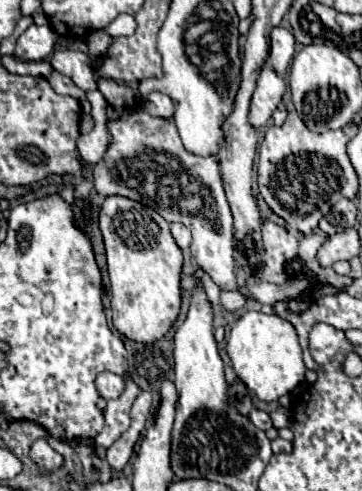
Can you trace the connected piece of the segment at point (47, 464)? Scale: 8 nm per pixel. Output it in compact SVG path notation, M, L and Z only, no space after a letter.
M37 439L35 445L31 447L29 457L41 469L41 473L45 473L45 475L63 467L63 463L65 463L65 459L59 453L55 453L55 449L49 447L47 439Z

